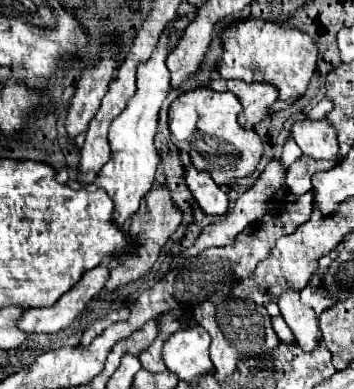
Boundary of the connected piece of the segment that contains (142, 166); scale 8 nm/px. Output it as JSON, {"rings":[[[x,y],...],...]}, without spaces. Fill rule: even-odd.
{"rings":[[[167,28],[161,34],[161,40],[151,54],[151,58],[137,68],[137,92],[127,102],[125,110],[111,122],[109,128],[109,144],[111,144],[111,160],[101,168],[99,180],[95,182],[99,188],[105,188],[107,194],[115,200],[115,218],[123,224],[123,228],[129,226],[131,214],[139,210],[139,202],[145,196],[145,192],[151,188],[159,164],[159,154],[155,150],[153,138],[157,132],[157,120],[159,120],[159,108],[161,102],[169,94],[169,70],[165,66],[165,58],[171,50],[171,28]]]}

